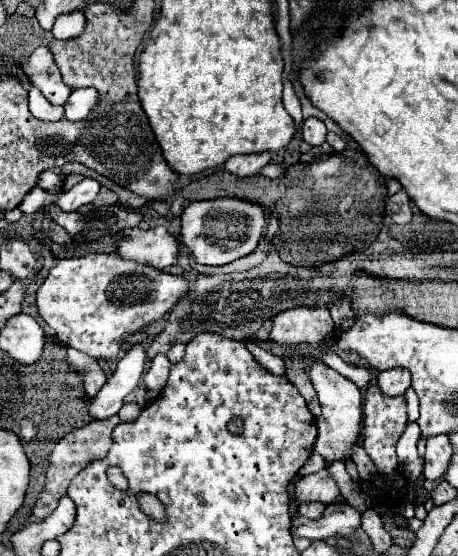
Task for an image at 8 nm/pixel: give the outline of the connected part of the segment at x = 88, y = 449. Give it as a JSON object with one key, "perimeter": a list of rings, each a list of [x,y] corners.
{"perimeter":[[[112,416],[112,418],[108,418],[108,420],[94,420],[94,422],[90,422],[88,426],[82,426],[82,428],[78,428],[78,430],[72,430],[72,432],[66,434],[62,440],[58,440],[58,444],[54,446],[54,450],[52,450],[52,454],[50,454],[50,466],[48,466],[48,472],[46,472],[44,490],[42,490],[38,502],[36,502],[34,510],[32,510],[32,514],[34,514],[38,520],[44,520],[44,518],[48,518],[48,516],[54,512],[54,508],[56,508],[60,496],[66,494],[68,484],[72,482],[72,478],[74,478],[80,470],[84,470],[92,460],[98,460],[98,458],[104,458],[104,456],[106,456],[106,452],[108,452],[108,448],[110,448],[110,440],[112,440],[110,434],[112,434],[112,430],[114,430],[114,426],[116,426],[118,422],[120,422],[118,416]]]}

